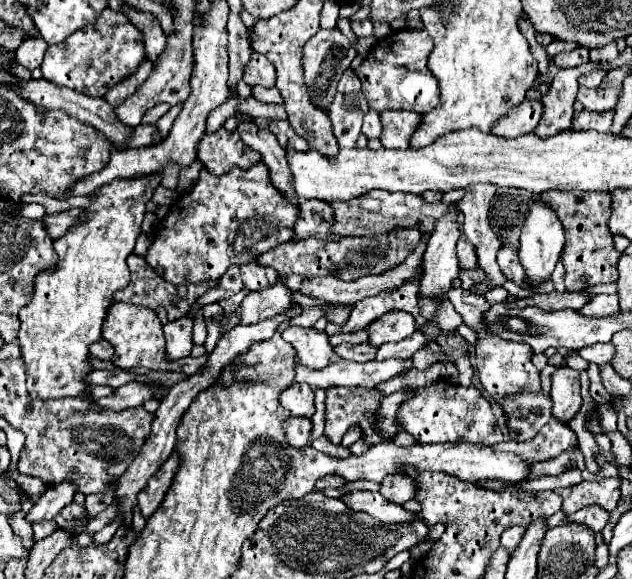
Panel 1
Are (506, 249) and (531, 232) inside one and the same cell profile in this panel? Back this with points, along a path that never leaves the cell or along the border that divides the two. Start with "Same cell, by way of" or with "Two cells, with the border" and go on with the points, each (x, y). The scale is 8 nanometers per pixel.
Two cells, with the border (518, 247), (520, 263), (522, 264), (522, 267), (524, 267), (525, 274), (528, 276), (529, 279), (529, 282), (527, 286), (525, 286), (525, 288)

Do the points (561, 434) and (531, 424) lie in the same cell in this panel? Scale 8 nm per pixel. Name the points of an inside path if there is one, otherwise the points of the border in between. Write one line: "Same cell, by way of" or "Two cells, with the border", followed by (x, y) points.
Two cells, with the border (512, 440), (517, 441), (518, 443), (530, 442), (544, 428), (544, 425), (547, 425), (550, 422), (550, 419), (553, 418)

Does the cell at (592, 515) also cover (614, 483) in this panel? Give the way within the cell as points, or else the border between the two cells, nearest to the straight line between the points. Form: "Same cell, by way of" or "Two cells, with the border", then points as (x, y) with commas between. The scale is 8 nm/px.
Two cells, with the border (566, 514), (576, 513), (576, 511), (588, 507), (588, 505), (598, 505), (598, 507), (602, 507), (602, 509), (610, 512)

